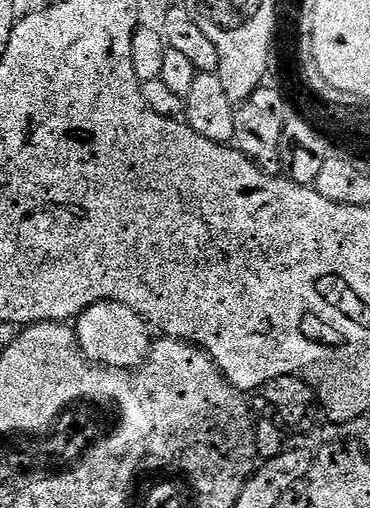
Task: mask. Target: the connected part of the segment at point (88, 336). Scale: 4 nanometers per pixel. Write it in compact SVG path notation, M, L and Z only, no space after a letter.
M101 301L84 309L74 318L75 339L79 343L88 361L105 365L109 369L137 369L144 361L153 344L152 326L133 307L125 307L125 303Z

